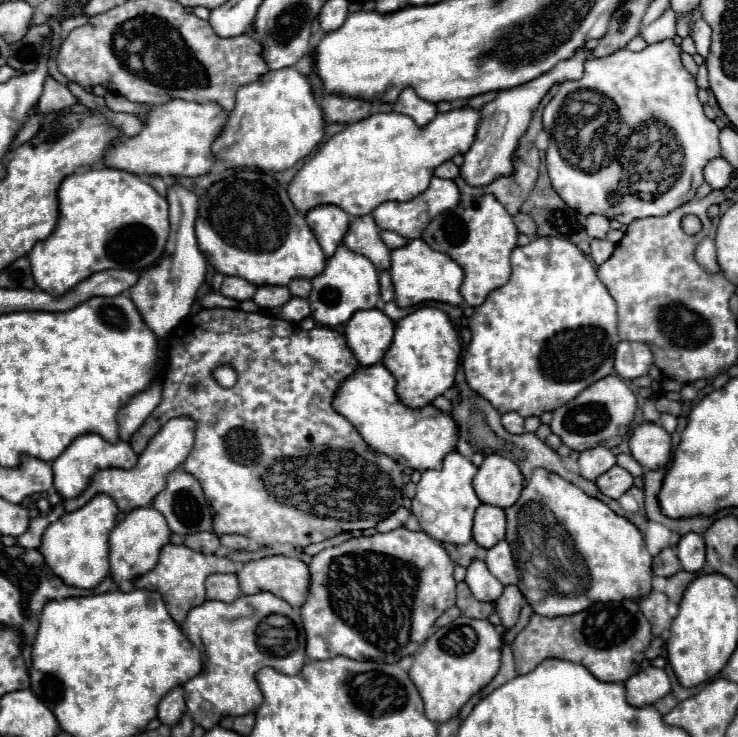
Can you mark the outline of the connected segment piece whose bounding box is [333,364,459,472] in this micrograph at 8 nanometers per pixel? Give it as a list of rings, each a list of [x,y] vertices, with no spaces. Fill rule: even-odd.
[[[373,364],[369,368],[359,368],[349,376],[339,388],[333,408],[343,414],[363,436],[363,440],[377,452],[383,452],[403,466],[413,470],[439,470],[443,458],[457,448],[459,426],[451,414],[427,404],[423,408],[405,406],[395,392],[395,378],[383,364]]]

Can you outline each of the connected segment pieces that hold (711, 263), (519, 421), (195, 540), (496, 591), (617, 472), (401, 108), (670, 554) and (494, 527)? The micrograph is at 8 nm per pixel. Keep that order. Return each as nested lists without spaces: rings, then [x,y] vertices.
[[[705,238],[697,250],[695,250],[695,260],[699,262],[699,266],[709,272],[709,274],[717,274],[721,272],[719,264],[717,264],[717,256],[715,256],[715,242],[711,238]]]
[[[507,412],[501,416],[501,424],[511,434],[523,434],[523,418],[517,412]]]
[[[195,532],[195,536],[185,538],[185,546],[197,552],[203,552],[203,554],[215,554],[221,542],[215,532]]]
[[[477,558],[467,566],[465,582],[477,600],[497,600],[503,592],[503,584],[489,572],[487,564]]]
[[[613,466],[613,468],[607,470],[605,474],[601,474],[601,476],[595,480],[595,484],[597,484],[597,488],[599,488],[605,496],[617,500],[623,492],[627,492],[627,490],[633,486],[633,476],[631,476],[627,470],[619,468],[619,466]]]
[[[405,88],[405,90],[401,92],[399,100],[393,104],[393,112],[407,114],[409,118],[413,118],[413,122],[415,122],[419,128],[427,126],[427,124],[437,116],[437,108],[435,108],[431,102],[419,98],[411,88]]]
[[[665,548],[661,550],[655,558],[653,558],[653,574],[655,576],[663,576],[663,578],[669,578],[677,572],[681,572],[681,564],[675,556],[675,548]]]
[[[481,504],[475,512],[473,540],[483,548],[491,548],[503,538],[505,538],[505,510],[499,506]]]

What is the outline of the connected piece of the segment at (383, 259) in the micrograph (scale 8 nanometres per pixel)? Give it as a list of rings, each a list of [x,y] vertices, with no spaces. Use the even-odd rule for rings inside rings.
[[[367,214],[361,218],[355,218],[349,226],[349,232],[343,240],[343,244],[361,256],[367,256],[377,270],[389,270],[389,254],[391,250],[383,244],[379,238],[379,228],[375,220]]]

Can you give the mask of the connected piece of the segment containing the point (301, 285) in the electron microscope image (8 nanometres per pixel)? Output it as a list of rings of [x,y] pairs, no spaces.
[[[303,278],[291,280],[291,284],[287,288],[293,298],[309,298],[309,294],[311,294],[311,282],[303,280]]]

